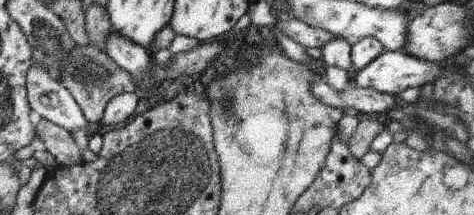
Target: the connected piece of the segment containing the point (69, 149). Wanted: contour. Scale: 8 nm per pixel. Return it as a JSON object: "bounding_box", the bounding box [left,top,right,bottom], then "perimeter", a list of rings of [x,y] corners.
{"bounding_box":[35,118,83,167],"perimeter":[[[42,118],[35,130],[42,147],[54,155],[58,166],[70,167],[83,162],[81,149],[66,129]]]}

